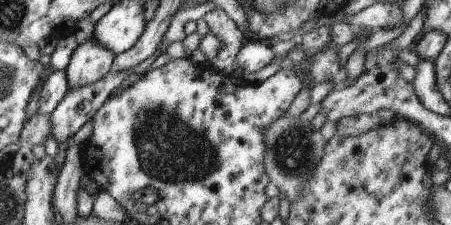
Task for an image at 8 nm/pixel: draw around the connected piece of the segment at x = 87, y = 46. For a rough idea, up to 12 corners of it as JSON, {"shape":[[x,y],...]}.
{"shape":[[94,40],[77,44],[64,69],[69,89],[99,81],[115,53]]}

